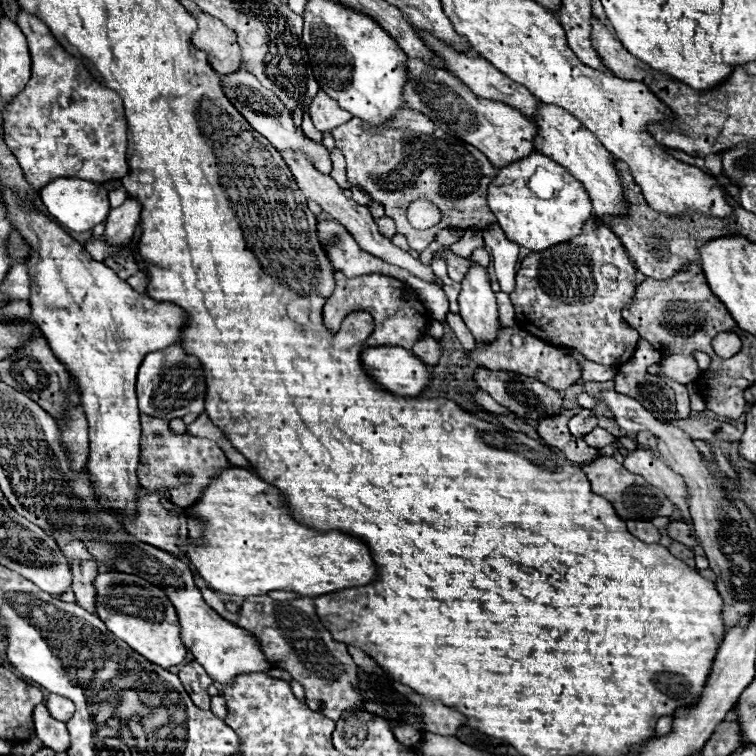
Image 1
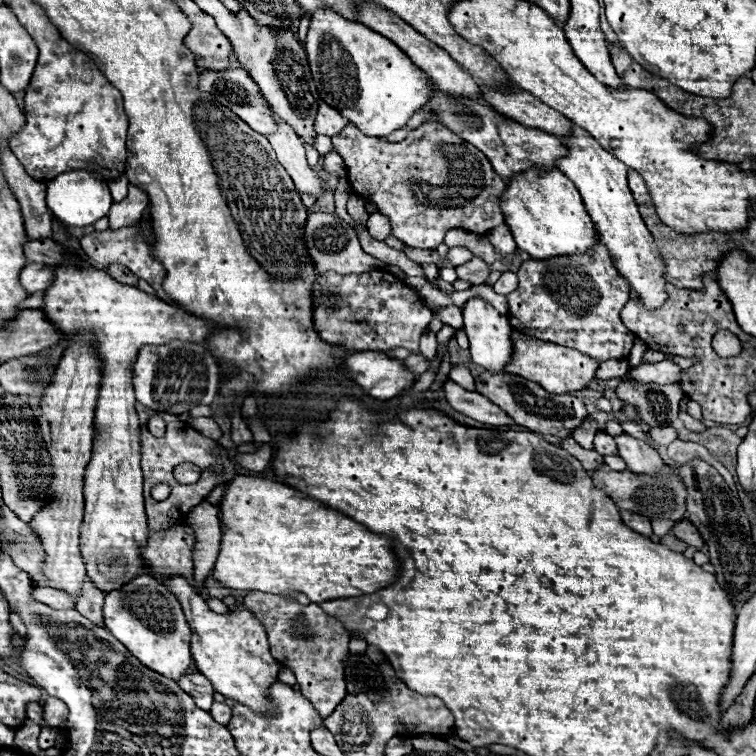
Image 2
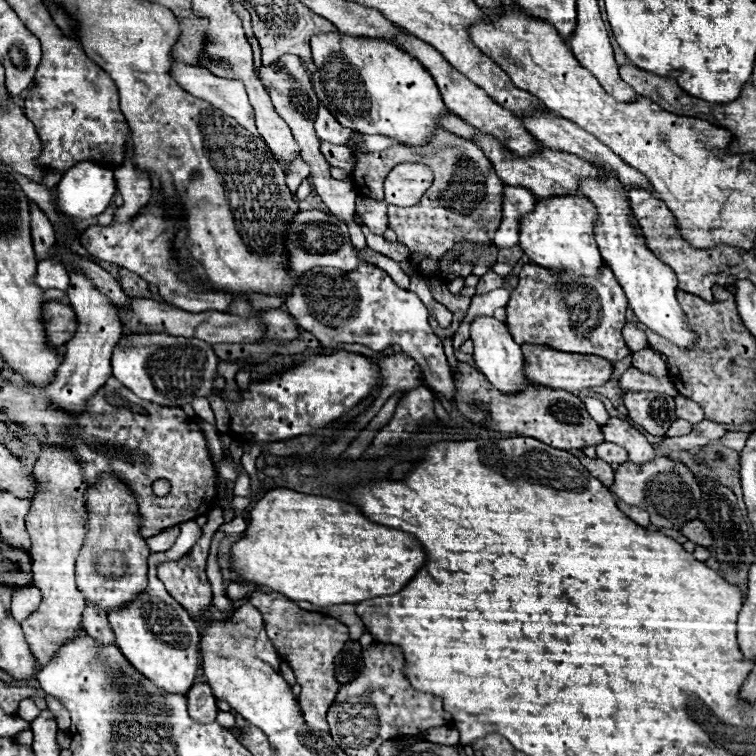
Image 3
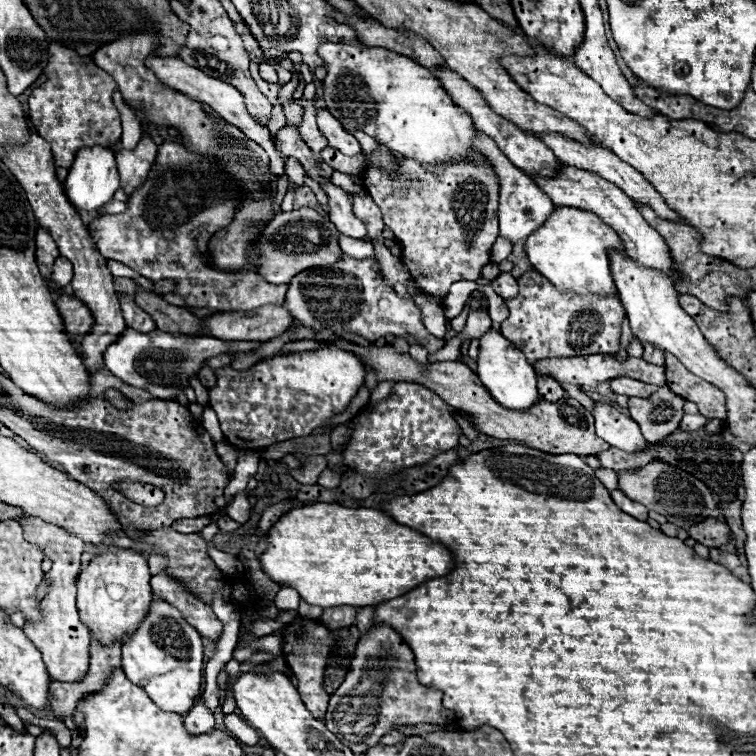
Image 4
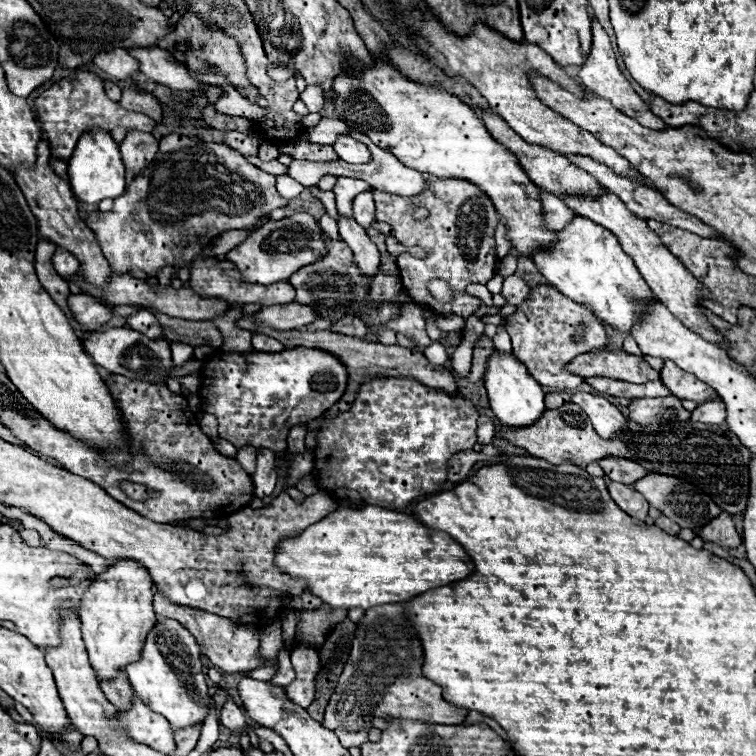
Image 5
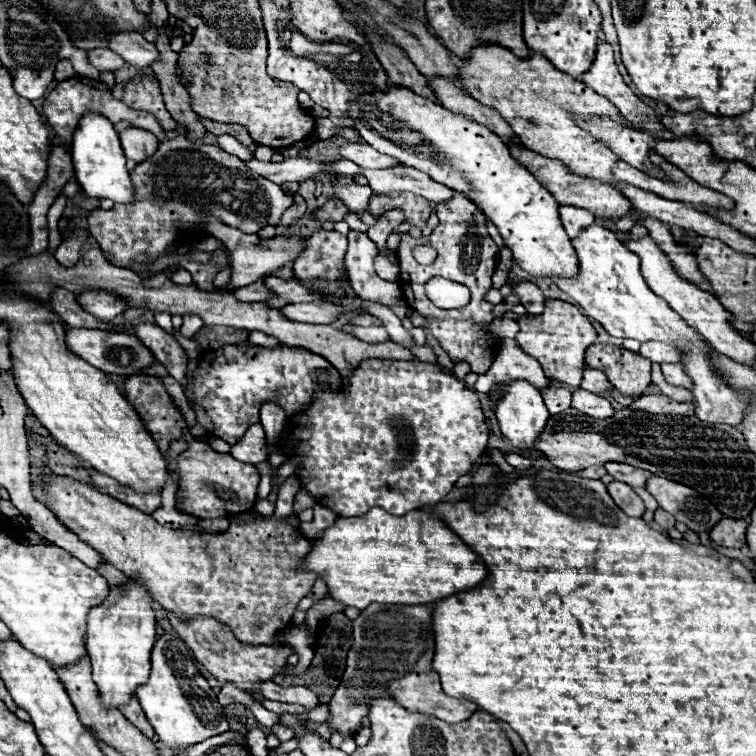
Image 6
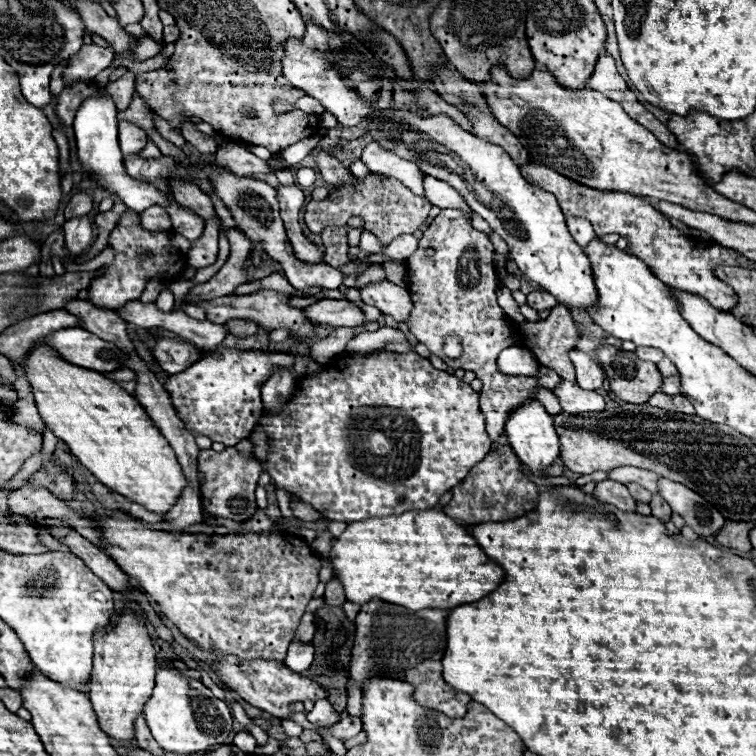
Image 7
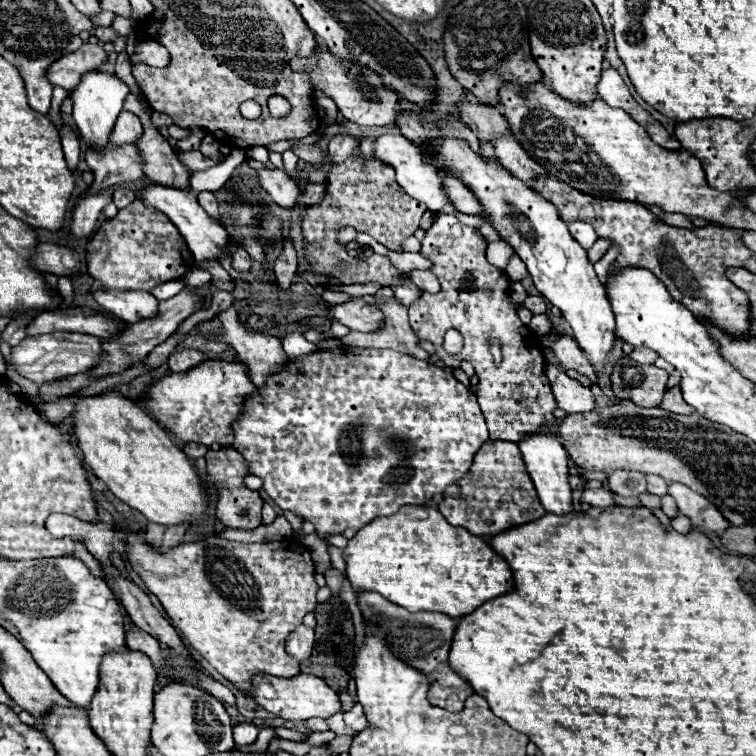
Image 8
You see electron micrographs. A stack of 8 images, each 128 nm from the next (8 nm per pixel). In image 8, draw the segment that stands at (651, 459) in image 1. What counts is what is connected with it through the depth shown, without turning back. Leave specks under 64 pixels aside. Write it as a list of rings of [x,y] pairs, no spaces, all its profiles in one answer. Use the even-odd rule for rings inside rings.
[[[546,364],[544,370],[546,370],[546,376],[552,384],[552,392],[556,396],[558,408],[566,410],[568,414],[594,410],[594,398],[592,398],[590,388],[584,388],[574,378],[568,378],[564,374],[564,370],[560,370],[558,366]]]

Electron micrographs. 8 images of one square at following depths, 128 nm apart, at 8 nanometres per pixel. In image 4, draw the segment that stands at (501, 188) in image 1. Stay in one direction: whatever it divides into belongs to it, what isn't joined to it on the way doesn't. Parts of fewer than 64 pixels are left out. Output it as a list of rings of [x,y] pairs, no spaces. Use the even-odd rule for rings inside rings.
[[[558,206],[554,216],[546,220],[536,232],[532,232],[524,246],[534,270],[538,270],[544,278],[548,278],[562,292],[576,294],[614,294],[616,286],[610,274],[610,250],[622,250],[622,240],[618,234],[606,226],[600,218],[586,210],[576,210],[568,206]]]

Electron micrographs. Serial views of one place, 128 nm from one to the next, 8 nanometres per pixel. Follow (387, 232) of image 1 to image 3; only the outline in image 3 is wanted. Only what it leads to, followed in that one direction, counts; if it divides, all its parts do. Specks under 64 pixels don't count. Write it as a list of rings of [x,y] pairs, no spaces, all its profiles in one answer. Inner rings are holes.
[[[356,198],[356,214],[362,218],[362,224],[370,228],[372,234],[382,236],[388,230],[386,220],[386,202],[374,202],[372,198]]]

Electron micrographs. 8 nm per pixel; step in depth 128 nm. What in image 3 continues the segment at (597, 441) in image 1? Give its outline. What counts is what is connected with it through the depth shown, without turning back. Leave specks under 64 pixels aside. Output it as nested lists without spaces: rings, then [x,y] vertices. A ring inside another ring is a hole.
[[[604,442],[602,446],[596,448],[596,456],[598,456],[600,460],[608,462],[608,464],[624,464],[624,462],[628,462],[626,450],[622,450],[622,448],[616,446],[616,444],[608,444],[608,442]]]

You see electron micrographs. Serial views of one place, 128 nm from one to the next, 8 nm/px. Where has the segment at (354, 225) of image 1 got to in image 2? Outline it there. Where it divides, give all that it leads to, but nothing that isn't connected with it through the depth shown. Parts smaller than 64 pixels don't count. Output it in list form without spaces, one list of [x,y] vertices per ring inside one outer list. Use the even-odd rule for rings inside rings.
[[[274,114],[274,120],[278,122],[278,130],[274,134],[268,134],[268,142],[272,144],[278,162],[286,168],[290,178],[294,180],[294,186],[298,192],[306,192],[312,196],[322,196],[326,192],[324,180],[308,166],[306,162],[306,150],[300,140],[300,136]]]

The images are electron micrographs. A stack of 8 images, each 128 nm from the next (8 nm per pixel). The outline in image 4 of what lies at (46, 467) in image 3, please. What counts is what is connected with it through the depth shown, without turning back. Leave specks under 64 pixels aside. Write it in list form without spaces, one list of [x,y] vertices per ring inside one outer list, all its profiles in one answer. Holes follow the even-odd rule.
[[[26,516],[20,522],[24,528],[24,538],[28,542],[44,548],[46,558],[52,560],[52,570],[44,576],[46,580],[50,580],[52,586],[50,586],[50,592],[40,602],[42,604],[42,622],[38,622],[38,624],[26,622],[24,632],[34,642],[34,646],[42,652],[44,664],[46,664],[52,680],[82,682],[82,678],[88,672],[88,664],[90,664],[90,634],[88,634],[88,628],[78,618],[74,576],[80,570],[80,554],[84,552],[84,542],[80,538],[68,534],[64,528],[42,522],[40,518],[34,518],[34,516]]]

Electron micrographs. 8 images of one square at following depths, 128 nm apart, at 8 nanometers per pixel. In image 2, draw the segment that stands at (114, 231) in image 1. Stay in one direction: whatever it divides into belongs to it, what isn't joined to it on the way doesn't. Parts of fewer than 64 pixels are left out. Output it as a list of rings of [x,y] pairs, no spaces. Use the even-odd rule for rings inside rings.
[[[130,184],[128,186],[128,196],[118,202],[118,204],[112,204],[110,212],[108,212],[108,218],[110,218],[110,228],[112,230],[118,230],[118,228],[124,228],[124,226],[134,226],[142,212],[146,210],[148,206],[148,196],[146,192],[142,192],[138,186]]]

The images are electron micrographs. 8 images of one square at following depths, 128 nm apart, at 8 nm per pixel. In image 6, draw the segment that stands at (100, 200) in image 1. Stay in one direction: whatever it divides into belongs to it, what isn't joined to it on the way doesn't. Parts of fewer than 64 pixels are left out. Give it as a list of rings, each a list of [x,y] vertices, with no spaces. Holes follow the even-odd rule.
[[[102,114],[82,116],[82,122],[74,132],[72,160],[74,160],[76,178],[90,198],[108,198],[108,200],[114,200],[116,204],[134,202],[134,184],[128,176],[126,156],[120,148],[118,132],[114,130],[108,118],[102,118]]]

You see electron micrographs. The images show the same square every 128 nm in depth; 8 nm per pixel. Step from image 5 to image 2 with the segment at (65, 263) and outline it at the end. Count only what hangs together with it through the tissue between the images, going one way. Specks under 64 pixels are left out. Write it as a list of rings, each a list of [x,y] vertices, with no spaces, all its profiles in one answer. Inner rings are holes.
[[[38,262],[28,264],[20,274],[20,282],[30,294],[50,288],[52,280],[54,280],[54,266],[38,266]]]

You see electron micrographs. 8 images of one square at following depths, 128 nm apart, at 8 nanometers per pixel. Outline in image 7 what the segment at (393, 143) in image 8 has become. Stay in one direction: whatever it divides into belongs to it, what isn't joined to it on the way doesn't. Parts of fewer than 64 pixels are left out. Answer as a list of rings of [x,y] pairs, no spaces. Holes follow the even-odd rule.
[[[370,142],[364,148],[362,160],[370,168],[370,172],[392,176],[392,178],[400,180],[406,188],[410,188],[414,194],[424,196],[424,186],[422,186],[424,174],[420,172],[420,168],[414,162],[396,156],[394,152],[388,152],[378,142]]]

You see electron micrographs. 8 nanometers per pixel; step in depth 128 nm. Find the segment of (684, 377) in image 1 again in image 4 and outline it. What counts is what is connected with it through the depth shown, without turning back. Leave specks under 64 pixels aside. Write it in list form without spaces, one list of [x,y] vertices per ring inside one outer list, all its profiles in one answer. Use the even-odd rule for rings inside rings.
[[[614,378],[610,380],[610,390],[614,394],[622,394],[622,396],[628,396],[628,398],[648,398],[650,394],[654,394],[658,390],[658,386],[654,384],[642,384],[638,380],[632,380],[632,378]]]

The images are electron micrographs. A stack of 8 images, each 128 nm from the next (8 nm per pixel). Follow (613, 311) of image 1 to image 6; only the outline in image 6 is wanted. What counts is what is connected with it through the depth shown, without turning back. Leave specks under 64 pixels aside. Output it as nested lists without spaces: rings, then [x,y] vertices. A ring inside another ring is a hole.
[[[546,300],[542,314],[538,316],[528,314],[522,320],[518,320],[518,324],[520,332],[516,336],[516,342],[526,354],[534,356],[542,364],[544,374],[548,378],[558,378],[560,384],[570,386],[570,390],[578,388],[582,380],[582,356],[588,346],[596,344],[598,338],[588,318],[580,314],[580,308],[562,300]]]

